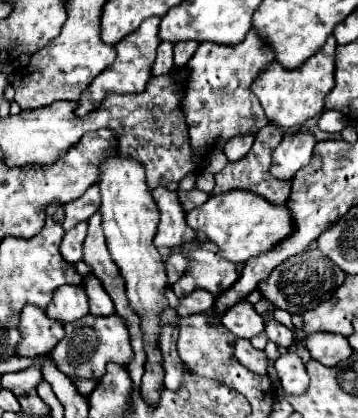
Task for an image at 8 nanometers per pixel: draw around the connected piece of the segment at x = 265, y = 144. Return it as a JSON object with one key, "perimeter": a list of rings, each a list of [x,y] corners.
{"perimeter":[[[266,125],[260,129],[260,133],[256,133],[256,139],[254,139],[254,145],[252,149],[248,151],[246,157],[242,157],[240,161],[236,163],[228,163],[218,175],[216,175],[216,187],[214,187],[214,195],[216,193],[224,193],[224,191],[232,191],[232,189],[246,189],[246,191],[252,191],[260,197],[264,197],[266,201],[270,201],[272,205],[284,205],[288,201],[288,195],[290,195],[290,181],[280,181],[280,179],[274,179],[270,175],[270,161],[272,161],[272,151],[276,149],[276,145],[282,141],[282,131],[276,127],[276,125]]]}

